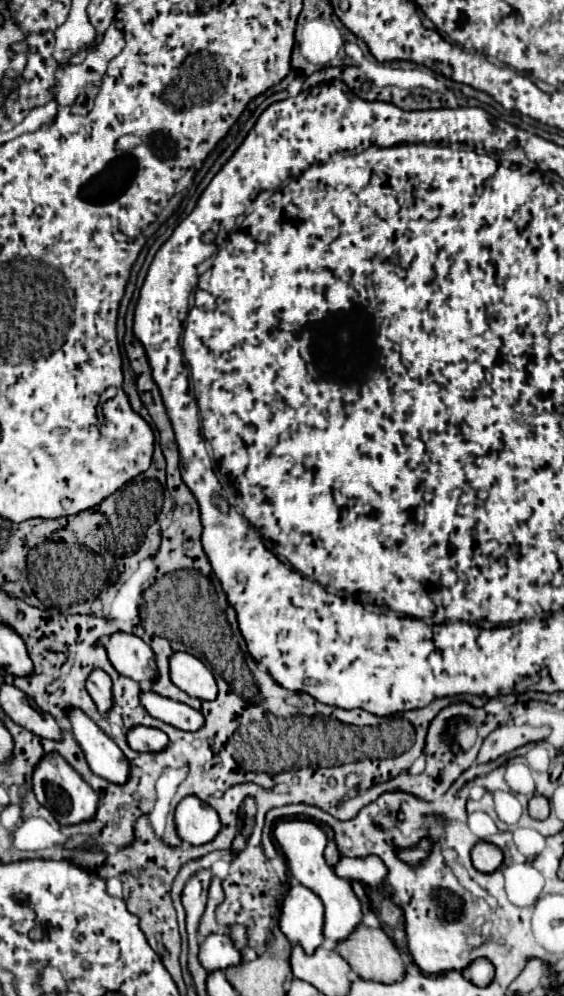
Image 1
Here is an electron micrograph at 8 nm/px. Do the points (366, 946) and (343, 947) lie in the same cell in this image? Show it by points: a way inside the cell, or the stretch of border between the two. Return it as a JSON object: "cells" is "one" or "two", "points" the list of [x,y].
{"cells":"one","points":[[354,945]]}

